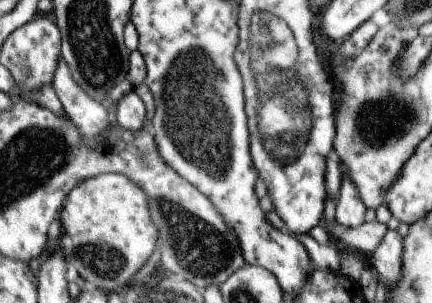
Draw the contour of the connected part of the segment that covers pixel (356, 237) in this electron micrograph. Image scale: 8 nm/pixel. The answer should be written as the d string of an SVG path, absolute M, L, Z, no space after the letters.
M323 219L323 226L333 241L343 242L345 246L356 248L361 254L369 255L381 242L387 228L377 221L364 222L357 228L343 228L335 220L327 222Z

